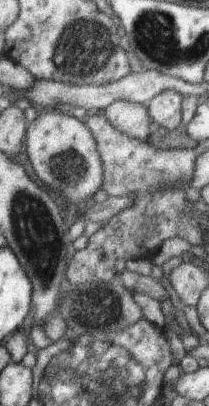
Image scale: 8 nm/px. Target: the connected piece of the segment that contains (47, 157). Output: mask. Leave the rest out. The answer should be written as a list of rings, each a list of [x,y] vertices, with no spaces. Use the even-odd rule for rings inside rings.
[[[53,109],[46,112],[39,113],[27,128],[27,157],[31,160],[37,177],[41,179],[41,185],[49,185],[49,190],[63,193],[68,198],[74,215],[75,211],[96,200],[99,191],[103,190],[101,157],[85,122],[65,113],[57,113]]]

